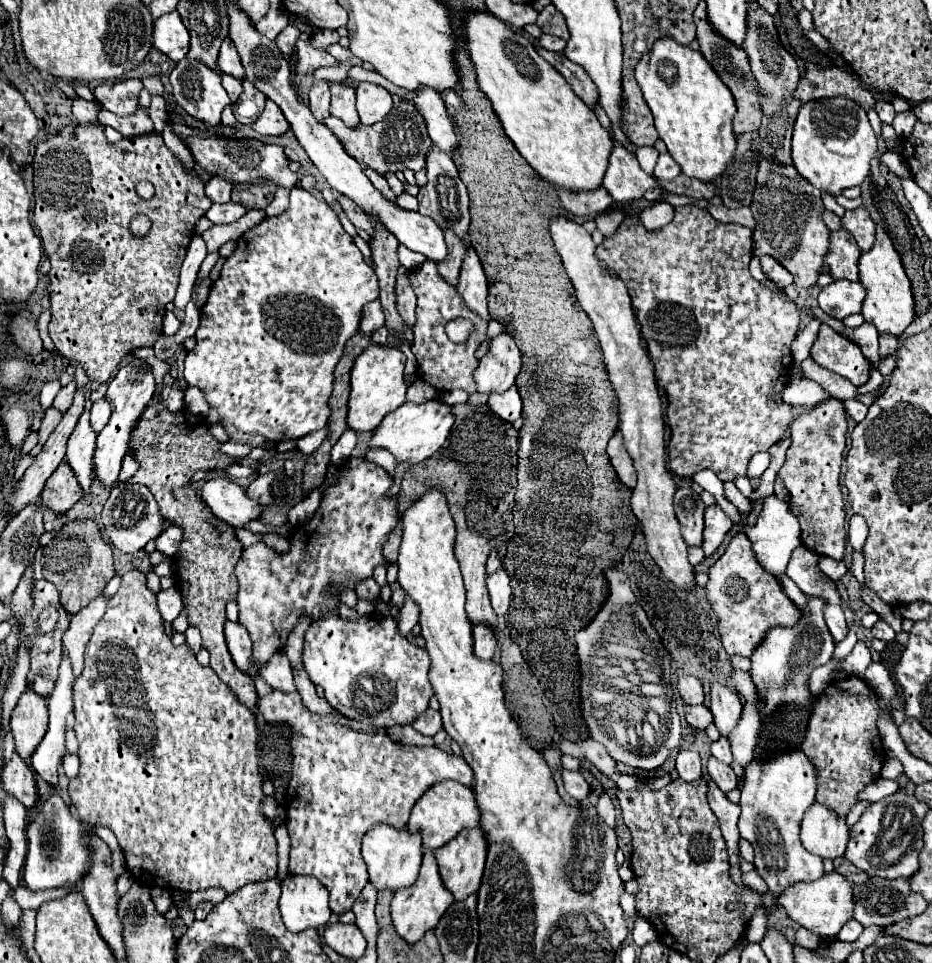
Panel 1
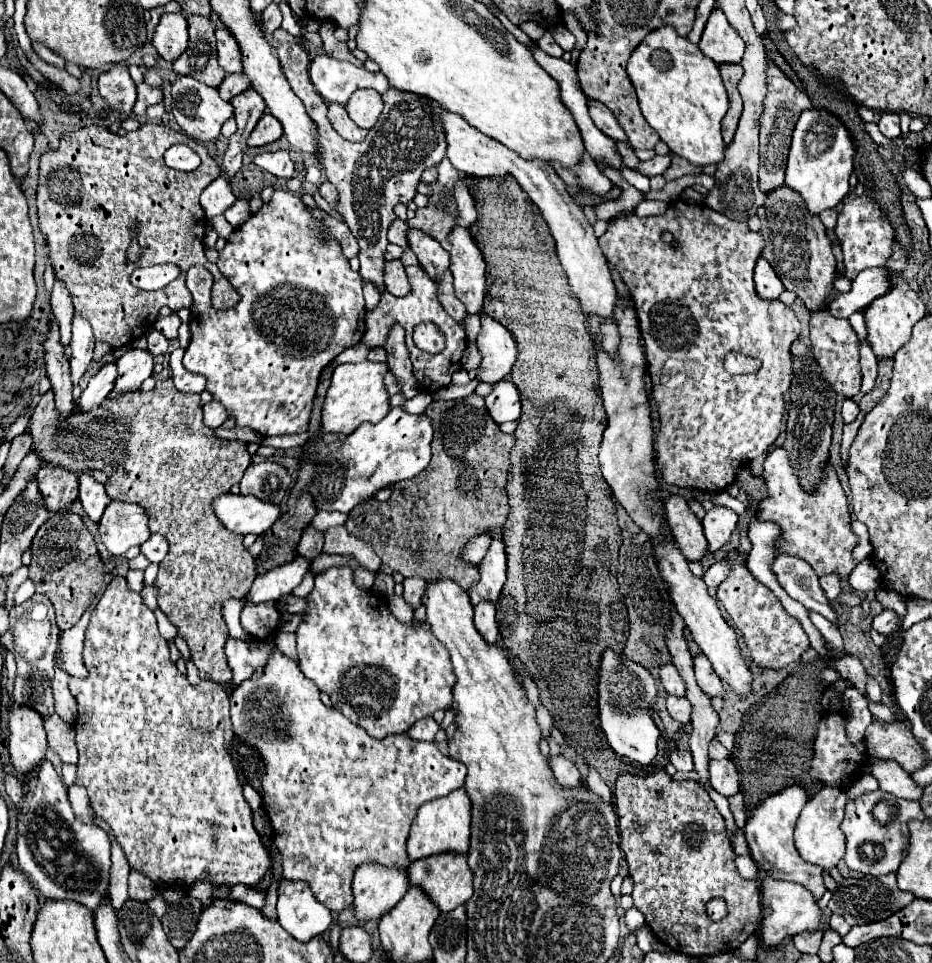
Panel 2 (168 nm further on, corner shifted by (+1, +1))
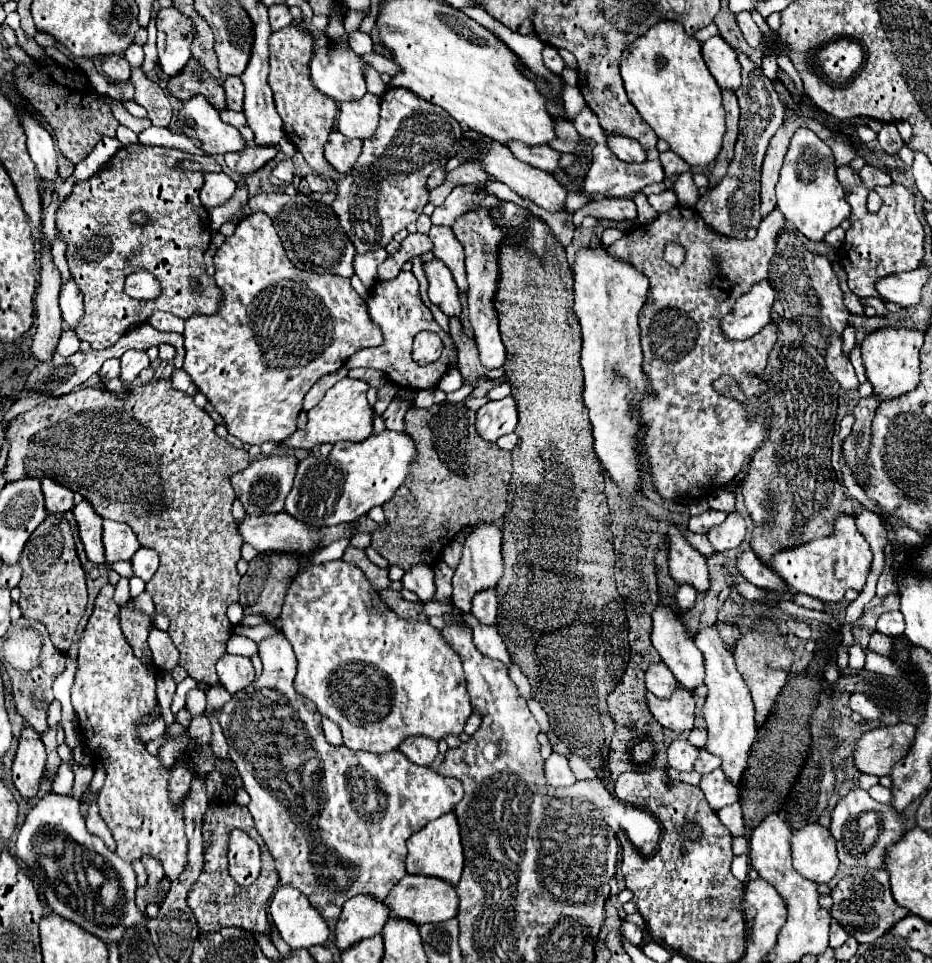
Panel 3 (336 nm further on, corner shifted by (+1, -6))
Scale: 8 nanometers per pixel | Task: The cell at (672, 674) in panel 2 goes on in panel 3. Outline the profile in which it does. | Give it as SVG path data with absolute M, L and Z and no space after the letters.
M661 662L653 664L645 672L645 684L647 684L647 690L651 694L655 694L657 698L669 698L673 688L677 688L677 680L675 680L673 672L669 672L669 668Z

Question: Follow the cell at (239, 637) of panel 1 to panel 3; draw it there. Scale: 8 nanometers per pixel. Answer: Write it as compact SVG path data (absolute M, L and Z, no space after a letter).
M225 654L217 662L217 676L221 680L221 686L225 686L227 692L235 694L253 682L255 672L249 658Z

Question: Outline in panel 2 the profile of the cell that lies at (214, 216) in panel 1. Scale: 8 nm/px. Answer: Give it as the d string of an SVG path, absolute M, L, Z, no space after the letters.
M219 175L215 181L211 181L201 193L201 207L207 219L221 215L225 209L229 209L229 205L233 205L233 201L235 201L235 195L225 175Z

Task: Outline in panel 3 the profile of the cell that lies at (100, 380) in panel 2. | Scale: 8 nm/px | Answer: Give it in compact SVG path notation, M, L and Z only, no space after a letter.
M111 358L103 364L103 368L99 370L99 376L103 382L107 380L113 380L113 378L119 378L119 360L117 358Z

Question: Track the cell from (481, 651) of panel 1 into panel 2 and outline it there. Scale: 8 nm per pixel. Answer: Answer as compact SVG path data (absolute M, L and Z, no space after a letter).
M481 601L475 607L475 627L477 627L477 631L483 635L483 639L487 643L495 643L495 639L499 635L497 621L495 621L495 603Z

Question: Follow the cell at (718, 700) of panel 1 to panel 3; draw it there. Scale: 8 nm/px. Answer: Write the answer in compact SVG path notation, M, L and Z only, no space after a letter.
M659 600L657 610L653 612L653 632L651 632L651 642L655 646L655 650L661 654L663 662L669 666L669 670L673 672L673 676L679 680L681 686L685 686L687 690L695 690L697 686L701 686L705 682L705 664L703 664L703 656L697 650L697 646L693 644L693 638L687 634L685 626L681 624L679 616L673 614L673 610L669 608L669 604L665 600Z

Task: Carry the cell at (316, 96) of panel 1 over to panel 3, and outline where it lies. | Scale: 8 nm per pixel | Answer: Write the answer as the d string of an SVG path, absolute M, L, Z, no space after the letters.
M325 46L311 60L311 82L337 104L353 102L367 92L363 66L351 48Z

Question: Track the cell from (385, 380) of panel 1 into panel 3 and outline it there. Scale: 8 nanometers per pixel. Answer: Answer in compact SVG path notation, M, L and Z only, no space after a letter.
M343 378L339 380L335 386L331 386L327 390L327 394L323 396L323 400L309 410L309 422L305 430L297 430L289 440L285 440L283 444L287 448L315 448L319 444L325 442L341 442L341 440L349 440L349 442L361 442L367 436L373 434L373 406L367 400L367 390L369 390L369 382L365 380L357 380L357 378Z

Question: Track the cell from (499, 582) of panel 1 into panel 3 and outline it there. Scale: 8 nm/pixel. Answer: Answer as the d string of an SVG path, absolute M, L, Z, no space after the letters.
M477 524L467 536L463 546L461 562L453 576L453 606L461 612L471 612L471 600L477 592L495 588L503 576L503 558L501 558L501 530L495 524Z

